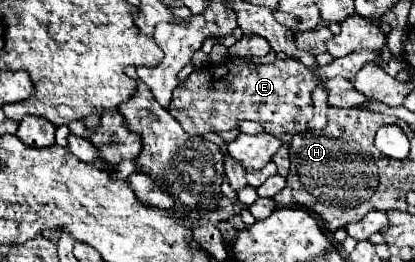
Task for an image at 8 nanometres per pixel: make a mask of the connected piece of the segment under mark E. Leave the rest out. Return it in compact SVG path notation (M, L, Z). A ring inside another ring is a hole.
M350 52L350 56L338 58L332 64L318 66L314 70L308 70L292 58L276 60L274 64L262 66L244 62L242 58L230 58L226 64L194 70L188 80L174 90L168 112L192 136L202 136L210 130L232 130L240 120L254 120L260 122L268 134L274 134L288 144L294 134L306 132L306 122L312 118L310 94L320 80L332 76L352 80L364 64L378 58L380 52Z

